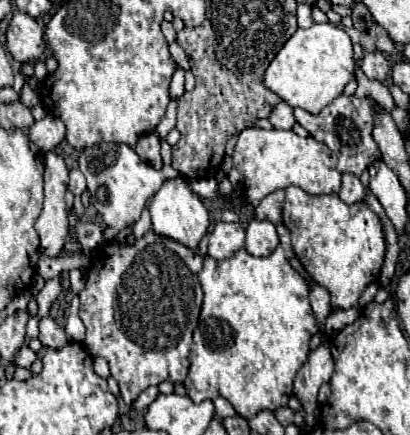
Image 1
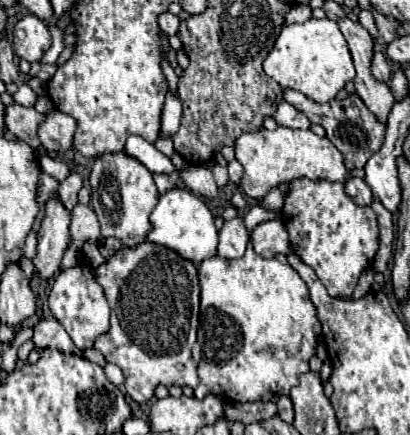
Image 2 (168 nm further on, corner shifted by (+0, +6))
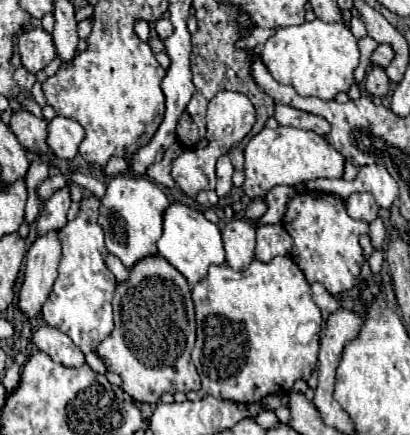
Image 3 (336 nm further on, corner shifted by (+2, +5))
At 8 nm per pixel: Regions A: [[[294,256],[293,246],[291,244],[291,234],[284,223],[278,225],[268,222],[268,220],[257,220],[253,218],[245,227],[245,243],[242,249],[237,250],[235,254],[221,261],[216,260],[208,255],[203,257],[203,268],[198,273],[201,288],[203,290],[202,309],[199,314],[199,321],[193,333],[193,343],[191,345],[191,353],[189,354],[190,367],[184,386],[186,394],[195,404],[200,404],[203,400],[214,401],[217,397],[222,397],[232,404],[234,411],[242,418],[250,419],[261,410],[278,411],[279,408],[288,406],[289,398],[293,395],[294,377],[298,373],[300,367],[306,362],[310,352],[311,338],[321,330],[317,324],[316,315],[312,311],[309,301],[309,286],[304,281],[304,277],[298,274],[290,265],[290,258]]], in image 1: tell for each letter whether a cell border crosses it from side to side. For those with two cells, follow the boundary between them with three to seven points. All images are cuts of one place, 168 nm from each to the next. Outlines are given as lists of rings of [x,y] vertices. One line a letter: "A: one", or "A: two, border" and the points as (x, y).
A: two, border (275, 226), (278, 242), (268, 255), (254, 256), (242, 247)

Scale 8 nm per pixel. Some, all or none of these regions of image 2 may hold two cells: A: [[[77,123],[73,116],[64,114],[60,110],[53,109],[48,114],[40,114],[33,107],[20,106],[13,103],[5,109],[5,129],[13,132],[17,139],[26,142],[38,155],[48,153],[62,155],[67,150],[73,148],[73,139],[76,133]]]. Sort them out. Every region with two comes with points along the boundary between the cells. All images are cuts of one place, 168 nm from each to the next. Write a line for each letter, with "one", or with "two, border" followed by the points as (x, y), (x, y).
A: two, border (45, 115), (38, 126), (37, 135), (46, 151)

